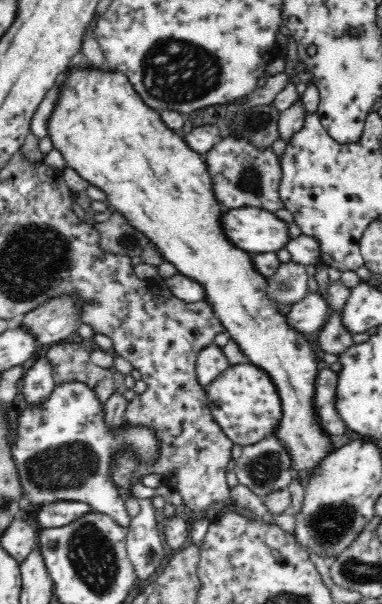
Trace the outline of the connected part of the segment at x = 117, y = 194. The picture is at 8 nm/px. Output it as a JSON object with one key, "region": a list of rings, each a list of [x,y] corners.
{"region":[[[79,65],[73,69],[77,69],[77,73],[69,73],[65,75],[65,83],[63,83],[63,89],[61,89],[61,95],[57,97],[55,101],[55,107],[47,119],[47,136],[52,142],[53,149],[56,149],[61,153],[63,158],[66,161],[67,167],[74,169],[83,179],[85,179],[89,184],[95,185],[99,189],[103,190],[106,193],[106,203],[113,205],[116,211],[121,212],[126,218],[127,221],[130,221],[130,224],[133,227],[136,227],[141,233],[144,233],[150,241],[156,245],[160,252],[163,254],[163,257],[170,261],[171,264],[175,265],[176,270],[179,271],[179,274],[191,278],[191,280],[199,281],[199,284],[203,285],[205,292],[207,292],[207,301],[213,310],[215,310],[215,316],[221,320],[223,328],[229,332],[235,344],[239,345],[239,348],[243,351],[244,355],[248,357],[253,365],[260,367],[263,371],[266,371],[272,382],[276,385],[276,390],[278,391],[279,397],[281,397],[281,406],[283,407],[283,419],[280,420],[279,427],[276,429],[275,435],[283,441],[286,446],[288,446],[290,456],[292,461],[294,461],[294,471],[295,474],[298,474],[298,477],[304,481],[309,479],[311,471],[317,467],[318,463],[327,457],[331,453],[331,439],[329,435],[325,435],[325,431],[321,429],[319,421],[315,415],[313,403],[315,397],[315,379],[317,379],[317,359],[315,359],[315,351],[313,351],[313,345],[309,343],[308,337],[304,337],[301,333],[294,331],[285,316],[281,313],[277,313],[279,307],[274,306],[274,303],[268,299],[266,295],[267,281],[265,277],[262,277],[259,273],[256,273],[254,263],[251,262],[251,254],[233,246],[227,236],[223,234],[221,230],[221,207],[219,203],[215,201],[215,195],[213,195],[213,185],[211,185],[211,178],[209,178],[209,172],[207,172],[207,167],[205,163],[199,159],[199,155],[195,151],[191,151],[185,141],[177,135],[177,132],[173,133],[170,127],[167,127],[163,120],[159,117],[159,112],[153,108],[147,106],[145,102],[141,101],[141,97],[137,95],[137,91],[131,87],[131,83],[127,81],[127,77],[123,73],[115,73],[115,71],[110,70],[106,66],[103,69],[99,69],[97,73],[79,73]]]}

